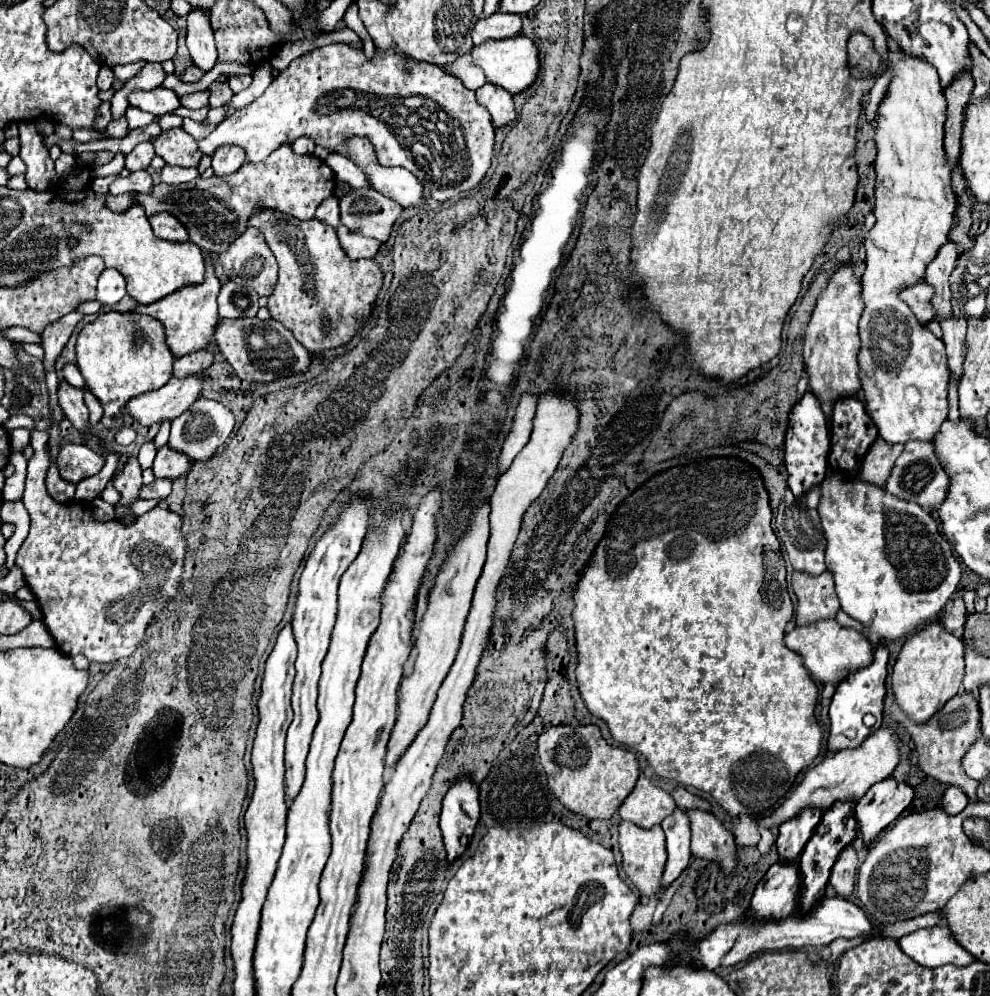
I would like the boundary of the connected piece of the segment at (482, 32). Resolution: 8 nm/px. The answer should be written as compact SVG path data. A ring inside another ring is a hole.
M495 12L491 18L479 20L471 32L473 44L485 44L487 40L505 40L521 32L521 16Z

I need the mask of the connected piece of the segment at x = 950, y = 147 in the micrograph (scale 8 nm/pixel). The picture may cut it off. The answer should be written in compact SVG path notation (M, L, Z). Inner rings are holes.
M961 72L955 76L955 80L947 86L945 98L947 98L947 120L945 120L945 152L947 162L955 168L961 154L961 126L963 126L963 108L967 106L971 98L971 72Z

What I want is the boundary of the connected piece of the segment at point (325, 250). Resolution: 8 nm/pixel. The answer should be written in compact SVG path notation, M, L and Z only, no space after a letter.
M259 212L251 218L251 226L265 234L265 240L279 264L279 282L275 292L269 296L267 306L273 320L291 330L297 342L301 342L309 352L323 352L347 344L371 318L373 304L383 286L381 266L373 260L351 260L339 246L337 232L317 218L303 222L293 216L283 216L281 212Z

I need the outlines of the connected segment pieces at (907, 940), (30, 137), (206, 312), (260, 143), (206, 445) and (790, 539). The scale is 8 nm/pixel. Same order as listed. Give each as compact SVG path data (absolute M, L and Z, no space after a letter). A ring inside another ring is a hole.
M939 922L931 928L921 928L899 938L899 948L917 964L927 968L939 968L945 964L967 966L973 956L959 946L947 922Z
M21 120L17 122L19 136L21 136L21 160L27 164L27 186L31 190L47 190L57 184L57 174L53 168L53 160L49 158L47 148L43 146L43 138L37 132L37 126L33 120Z
M209 260L205 264L207 264L207 280L203 284L197 284L195 288L181 288L179 292L173 292L171 296L167 296L167 300L157 300L155 304L147 304L147 306L137 304L131 310L131 312L137 312L137 314L149 314L163 324L167 346L171 348L175 360L181 358L181 356L187 356L191 352L207 348L213 342L215 328L219 324L217 294L219 294L221 284L219 284L217 276L213 274Z
M331 44L293 60L285 72L273 78L263 96L245 108L239 108L205 140L201 140L199 150L203 154L213 154L215 148L223 144L235 144L247 150L247 158L251 162L261 162L279 146L293 144L301 136L309 136L317 146L345 158L349 158L345 146L347 138L367 138L373 144L375 158L381 166L403 166L411 170L431 198L447 202L449 198L475 190L487 176L493 160L495 126L491 124L487 110L475 100L475 92L467 90L457 78L447 76L443 68L435 68L433 64L415 64L413 60L399 60L393 52L375 54L369 62L363 50L353 50L347 44ZM405 66L411 68L411 74L405 72Z
M201 396L195 400L195 404L191 404L191 408L187 408L187 412L183 412L183 416L171 422L171 436L167 446L175 452L185 454L195 462L207 462L215 454L215 450L225 444L225 440L233 432L233 426L235 426L235 418L229 408L225 408L221 402Z
M797 498L791 506L785 504L785 500L779 504L777 514L775 514L775 536L779 542L783 542L787 556L791 560L791 566L795 570L803 570L807 574L821 574L825 572L825 540L823 540L823 530L819 524L819 514L817 510L809 508L803 498Z

